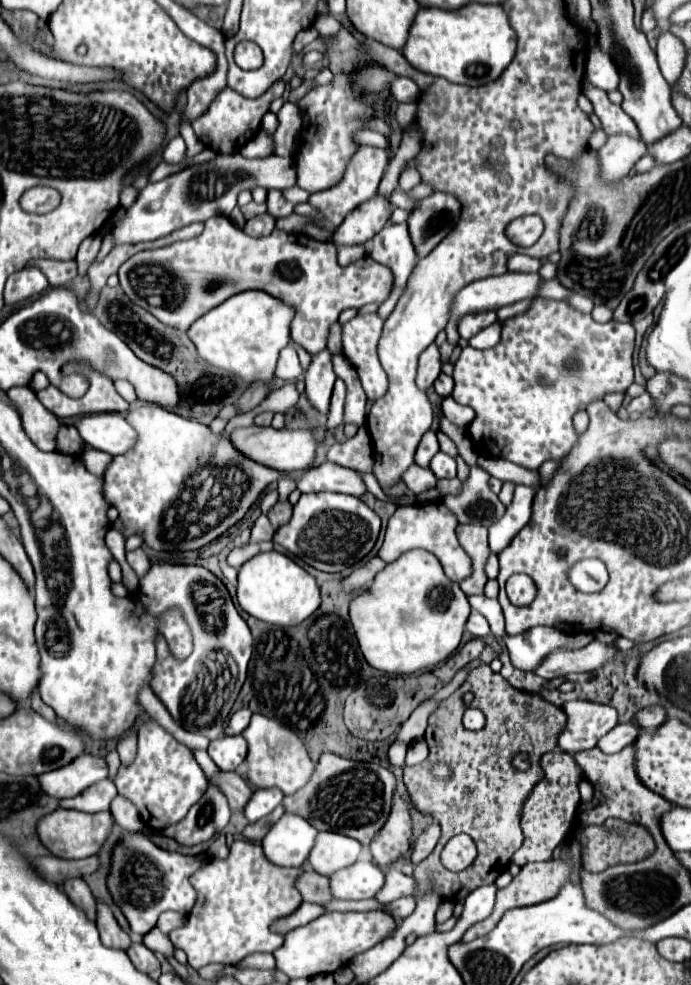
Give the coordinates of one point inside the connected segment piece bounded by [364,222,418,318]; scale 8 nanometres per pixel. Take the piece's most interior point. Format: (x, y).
(392, 246)

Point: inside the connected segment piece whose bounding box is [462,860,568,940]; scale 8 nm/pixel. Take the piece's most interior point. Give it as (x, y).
(537, 881)

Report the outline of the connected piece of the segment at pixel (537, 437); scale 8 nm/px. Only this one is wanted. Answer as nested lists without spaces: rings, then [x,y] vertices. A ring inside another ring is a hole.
[[[534,298],[532,308],[526,314],[514,316],[502,324],[502,340],[496,348],[476,350],[466,346],[454,364],[454,392],[456,402],[474,408],[476,420],[468,428],[476,452],[482,452],[492,458],[506,458],[528,470],[538,470],[546,460],[562,458],[578,442],[572,417],[578,410],[584,410],[586,404],[604,396],[606,392],[626,392],[632,384],[632,352],[634,352],[634,326],[628,322],[610,320],[600,324],[588,314],[572,310],[564,302],[540,300]],[[580,356],[582,370],[568,372],[566,360]]]

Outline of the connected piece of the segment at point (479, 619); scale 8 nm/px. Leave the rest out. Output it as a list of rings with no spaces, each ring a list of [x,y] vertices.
[[[472,612],[470,618],[468,618],[468,624],[466,624],[466,630],[472,632],[476,638],[484,638],[490,634],[490,626],[488,626],[488,620],[480,614],[480,612]]]

